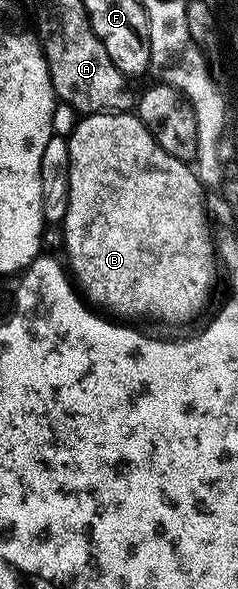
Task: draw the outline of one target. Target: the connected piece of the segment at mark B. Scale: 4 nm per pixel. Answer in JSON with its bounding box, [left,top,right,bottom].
[61,114,217,323]

